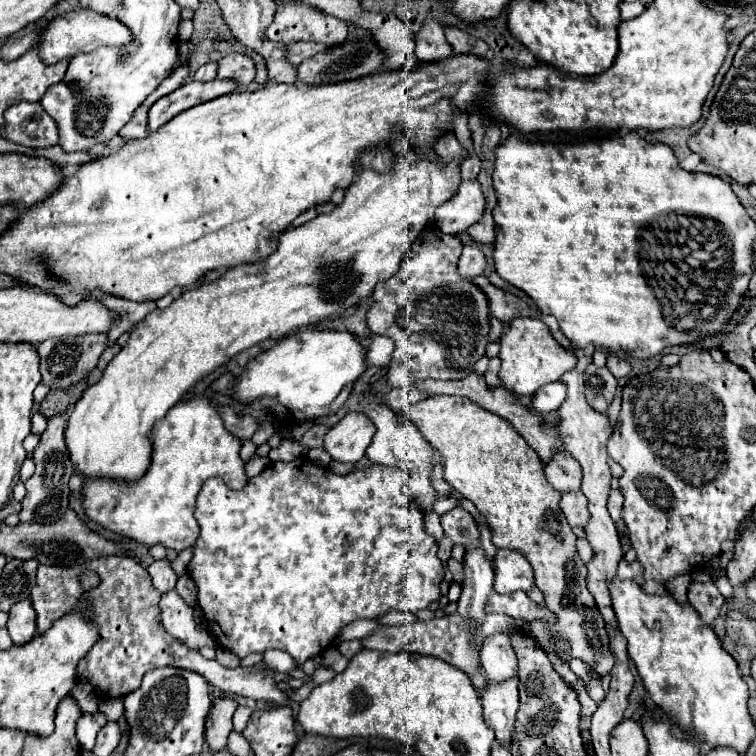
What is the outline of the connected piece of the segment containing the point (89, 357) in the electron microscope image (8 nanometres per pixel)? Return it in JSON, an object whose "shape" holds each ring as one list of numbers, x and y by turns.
{"shape":[[88,334,78,338,52,338,38,344,40,354,40,368,42,368,42,380,50,384,50,388,68,388,82,378,88,376,92,368,96,368,98,358,106,350,108,336,106,334]]}

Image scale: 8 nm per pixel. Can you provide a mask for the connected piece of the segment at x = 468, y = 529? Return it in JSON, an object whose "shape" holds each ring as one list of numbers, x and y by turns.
{"shape":[[460,506,442,516,442,528,444,528,444,534,454,544,470,546,470,544,480,542,480,530,478,530,474,518]]}

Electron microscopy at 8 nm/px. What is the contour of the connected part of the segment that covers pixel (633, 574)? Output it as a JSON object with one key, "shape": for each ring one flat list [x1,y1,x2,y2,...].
{"shape":[[622,560,618,564,618,578,622,578,622,580,634,580,640,574,642,574,642,568,640,568,640,562,638,560,632,562,632,564,628,564,626,560]]}

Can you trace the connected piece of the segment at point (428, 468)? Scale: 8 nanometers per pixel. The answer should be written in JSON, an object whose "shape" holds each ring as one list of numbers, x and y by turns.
{"shape":[[366,392,364,396,352,396,342,410,334,412,334,414,328,414,324,418,316,418,314,422,316,424,322,424,322,426,332,426,336,424,346,412,350,410,358,410,358,412,364,412,376,426,376,434,372,438,372,444,366,452,366,456,374,462,374,464,384,464,384,466,394,466,394,468,400,468,404,470,410,480,408,480,408,488,406,488,406,496,412,496,416,500,416,504,420,506,420,510,424,512,432,512,434,504,436,504,436,488,432,486,432,460,434,460,434,448,428,440,424,440,424,436,418,432,418,428,408,422,408,420,402,420,396,416,396,412,392,412,386,404,380,404,378,398,370,392]]}

